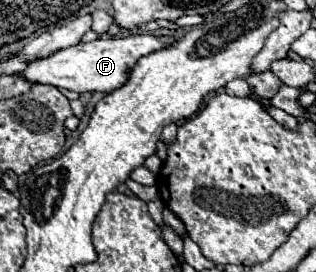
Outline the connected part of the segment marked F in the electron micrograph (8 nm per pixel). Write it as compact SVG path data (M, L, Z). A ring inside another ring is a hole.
M142 34L142 36L126 36L126 38L96 38L94 42L86 44L76 44L66 50L60 50L58 54L52 54L50 58L34 60L22 74L22 78L36 82L36 84L50 84L56 88L68 88L74 92L112 92L128 82L130 70L136 66L138 58L152 54L156 50L168 48L170 42L152 34Z

